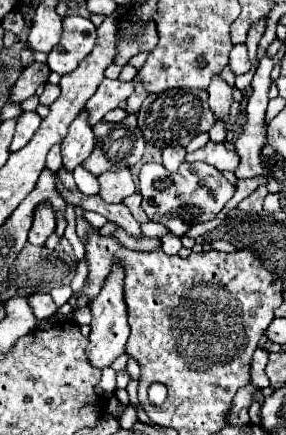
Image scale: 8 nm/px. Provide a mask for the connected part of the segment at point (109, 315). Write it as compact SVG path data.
M115 263L111 275L107 277L99 297L91 301L91 333L89 333L89 345L87 345L87 357L89 363L97 369L111 367L111 363L125 353L125 343L129 337L129 323L127 323L127 307L123 301L123 269Z

